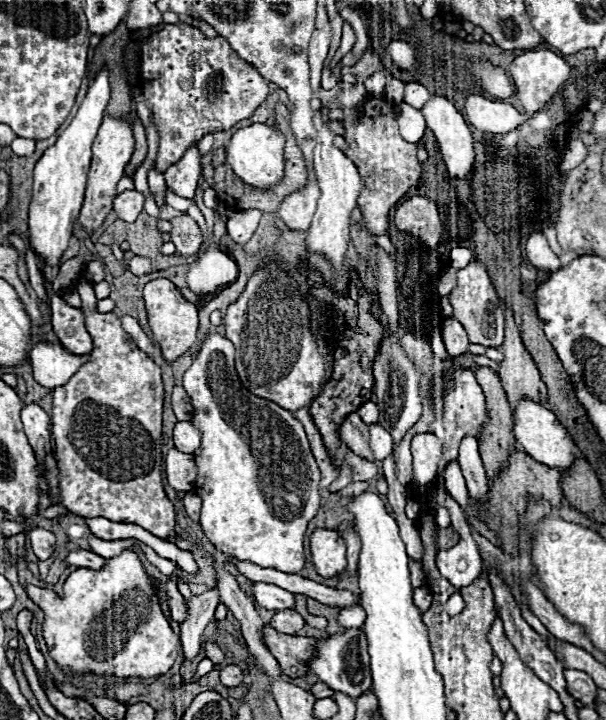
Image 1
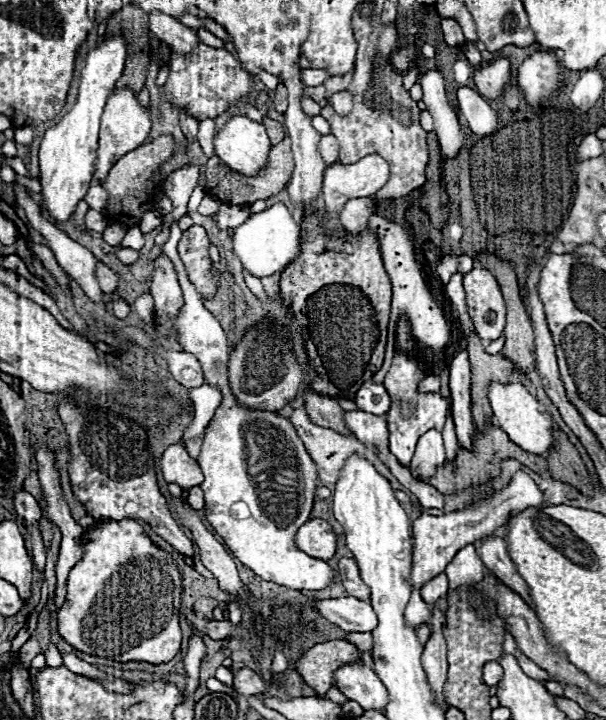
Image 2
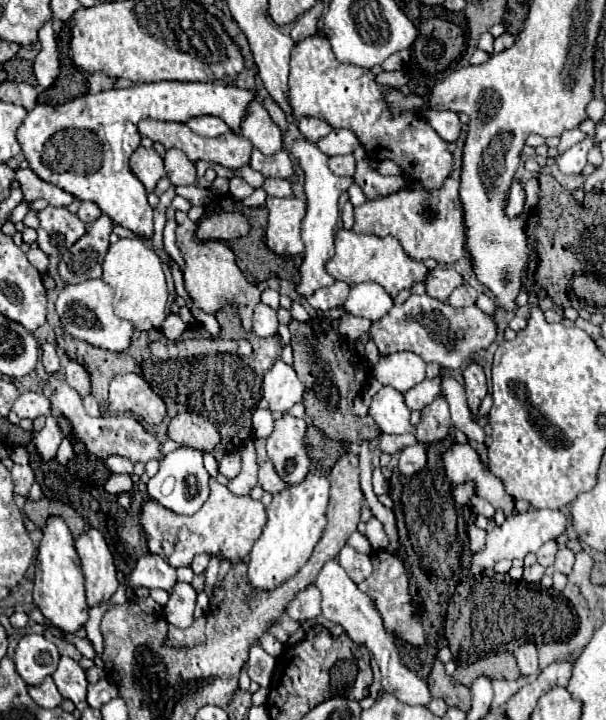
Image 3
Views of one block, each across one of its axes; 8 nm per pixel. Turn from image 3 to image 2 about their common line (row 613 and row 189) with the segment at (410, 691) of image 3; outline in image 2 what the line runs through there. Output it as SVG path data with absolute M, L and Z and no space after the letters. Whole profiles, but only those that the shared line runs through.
M368 154L366 158L360 158L356 164L330 164L324 170L324 186L322 186L322 198L324 198L324 210L326 210L326 218L328 222L336 224L338 216L344 208L344 204L352 198L370 198L372 194L376 194L390 176L390 168L388 162L384 158L380 158L378 154Z

